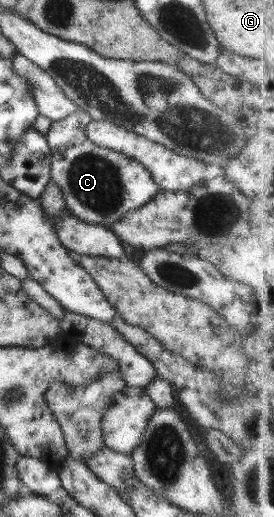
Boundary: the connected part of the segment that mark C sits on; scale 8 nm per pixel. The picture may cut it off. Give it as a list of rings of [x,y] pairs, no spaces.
[[[81,109],[73,111],[64,119],[52,121],[44,134],[48,144],[50,181],[63,195],[66,212],[84,222],[109,227],[127,212],[149,203],[160,190],[151,180],[144,166],[121,153],[95,146],[86,136],[90,116]]]

